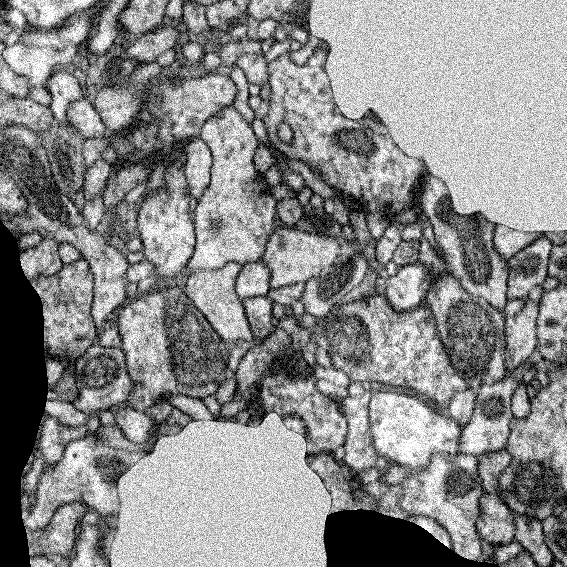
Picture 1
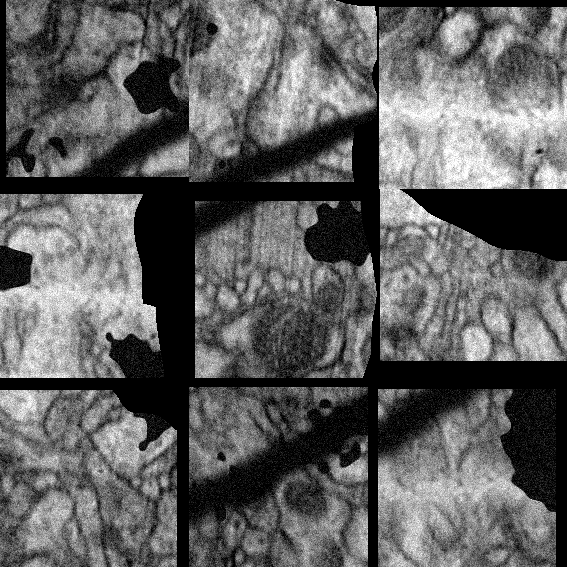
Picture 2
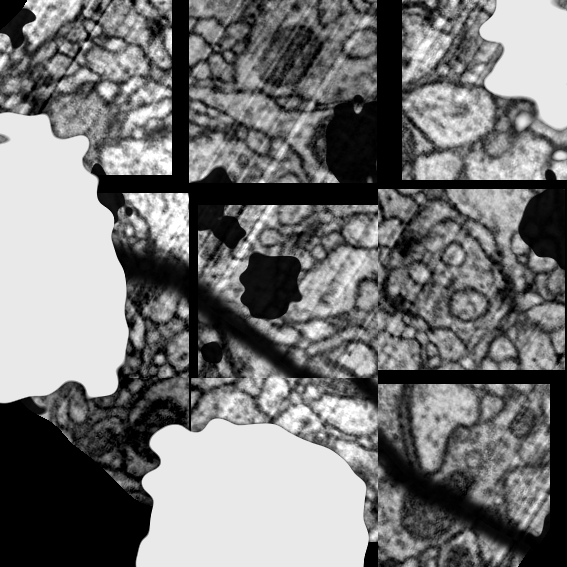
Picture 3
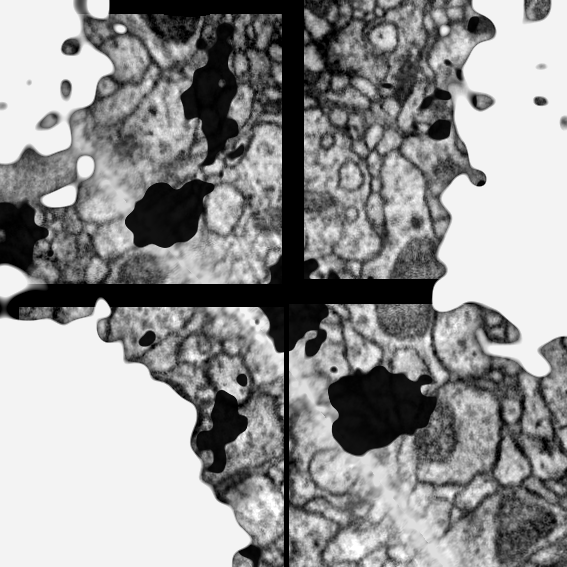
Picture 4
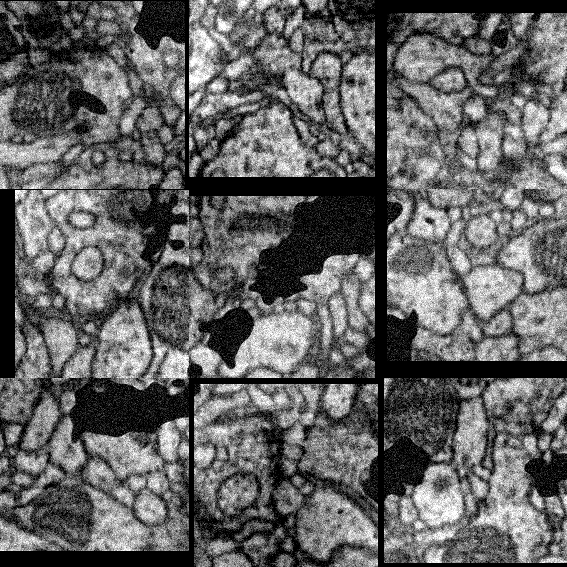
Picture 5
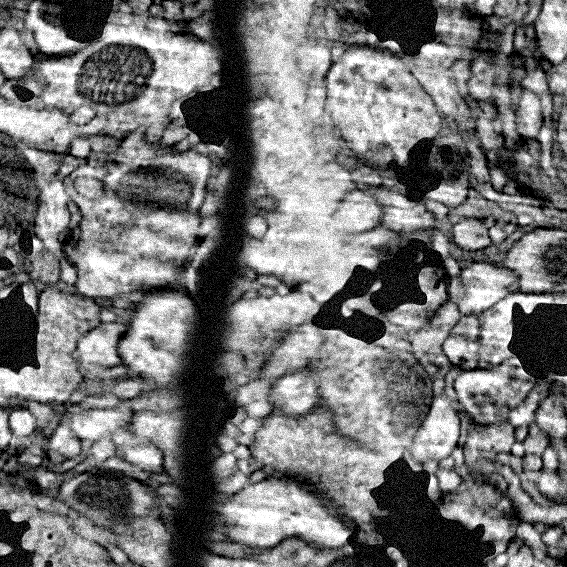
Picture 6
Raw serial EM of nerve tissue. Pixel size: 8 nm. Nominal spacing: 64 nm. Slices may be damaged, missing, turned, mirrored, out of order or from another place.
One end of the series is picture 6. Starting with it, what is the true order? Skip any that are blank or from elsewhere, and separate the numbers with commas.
6, 3, 5, 4, 2, 1

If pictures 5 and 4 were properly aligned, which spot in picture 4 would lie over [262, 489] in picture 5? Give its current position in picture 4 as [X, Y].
[307, 469]

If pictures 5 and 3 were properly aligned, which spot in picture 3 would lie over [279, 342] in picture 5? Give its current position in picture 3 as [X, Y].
[330, 285]

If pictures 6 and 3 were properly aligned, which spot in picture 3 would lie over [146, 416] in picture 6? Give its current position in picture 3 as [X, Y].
[528, 144]

